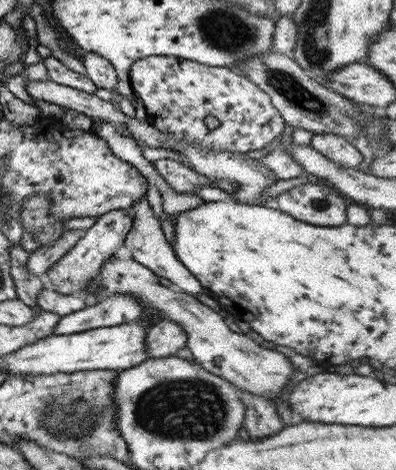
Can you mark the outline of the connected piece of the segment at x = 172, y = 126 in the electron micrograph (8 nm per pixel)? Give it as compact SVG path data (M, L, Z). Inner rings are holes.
M151 55L137 59L131 64L128 84L137 98L141 100L145 108L145 119L153 128L157 128L159 132L165 132L173 140L191 142L199 148L245 153L248 150L263 148L267 142L277 138L283 130L284 120L271 104L269 95L235 69L205 66L205 64L175 56ZM205 116L216 118L220 128L207 129L203 123Z

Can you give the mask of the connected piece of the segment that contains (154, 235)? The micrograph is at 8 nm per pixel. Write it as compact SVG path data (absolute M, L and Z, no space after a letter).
M143 196L131 209L134 210L135 219L132 220L130 230L124 239L125 248L131 252L131 258L153 272L161 281L185 294L199 296L204 294L204 289L194 280L194 277L178 261L171 246L166 242L160 224L153 216L146 196Z

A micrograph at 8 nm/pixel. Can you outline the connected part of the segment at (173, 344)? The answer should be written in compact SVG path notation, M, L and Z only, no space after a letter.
M162 319L145 332L146 352L149 358L175 355L179 349L186 346L185 331L181 325Z

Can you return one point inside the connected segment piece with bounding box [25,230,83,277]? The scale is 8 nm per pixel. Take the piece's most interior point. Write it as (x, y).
(38, 261)

